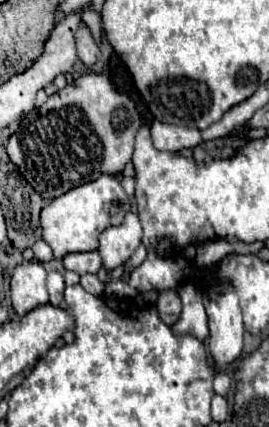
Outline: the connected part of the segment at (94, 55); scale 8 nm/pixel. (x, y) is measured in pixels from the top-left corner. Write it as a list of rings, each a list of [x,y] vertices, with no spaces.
[[[82,23],[82,27],[78,29],[78,35],[76,35],[76,47],[78,47],[78,57],[86,67],[92,67],[100,59],[100,49],[94,43],[90,29],[84,23]]]

